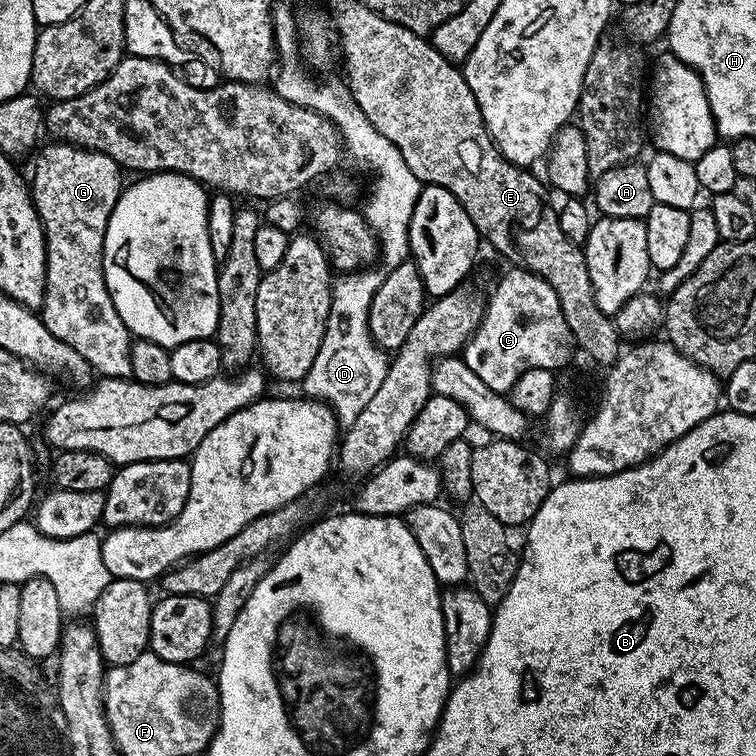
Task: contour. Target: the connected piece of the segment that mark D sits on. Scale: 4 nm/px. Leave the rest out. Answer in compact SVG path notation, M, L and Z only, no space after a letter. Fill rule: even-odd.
M369 266L358 272L341 275L332 286L332 305L326 322L325 336L314 364L304 376L302 387L305 397L321 401L331 407L336 423L347 426L362 414L370 398L378 394L382 378L386 378L389 357L368 333L370 302L384 281L384 272Z

